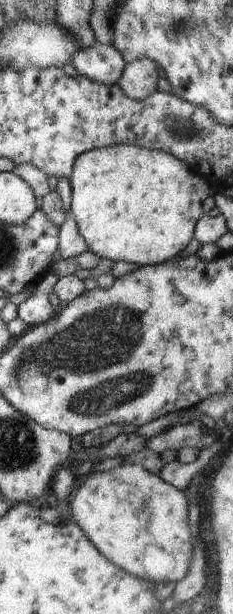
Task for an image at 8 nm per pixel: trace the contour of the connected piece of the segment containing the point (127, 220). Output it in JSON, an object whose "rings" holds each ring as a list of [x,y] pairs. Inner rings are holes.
{"rings":[[[112,146],[77,156],[69,177],[71,213],[89,249],[100,258],[156,266],[173,260],[194,238],[196,223],[203,213],[203,200],[217,193],[202,175],[174,155],[137,146]]]}

